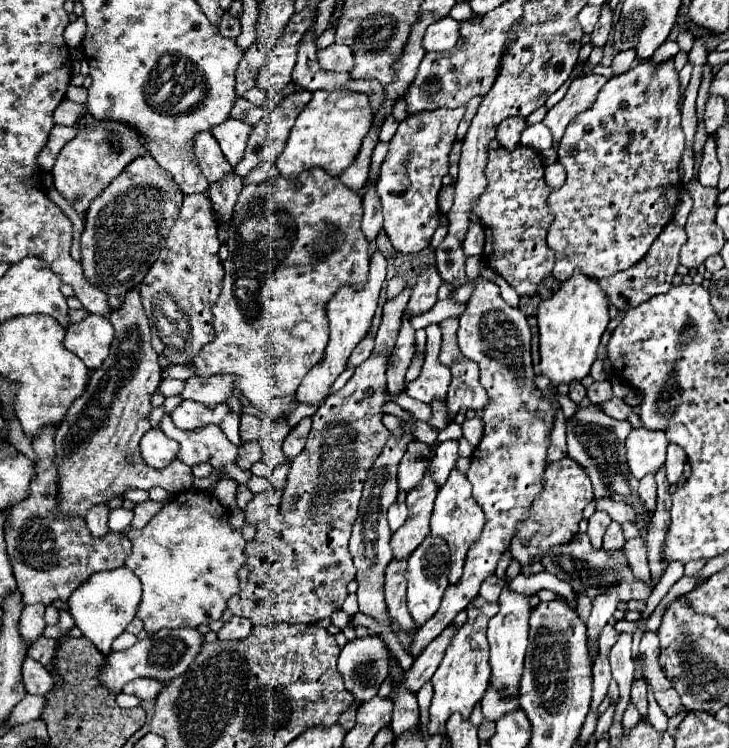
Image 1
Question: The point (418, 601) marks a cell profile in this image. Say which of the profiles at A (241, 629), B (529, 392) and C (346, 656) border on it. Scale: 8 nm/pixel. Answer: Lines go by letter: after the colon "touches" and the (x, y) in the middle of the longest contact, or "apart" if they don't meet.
A: apart
B: touches (438, 608)
C: apart

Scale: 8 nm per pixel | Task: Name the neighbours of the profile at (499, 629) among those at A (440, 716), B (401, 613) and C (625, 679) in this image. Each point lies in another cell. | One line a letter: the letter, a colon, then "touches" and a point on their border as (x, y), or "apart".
A: touches (488, 643)
B: apart
C: apart

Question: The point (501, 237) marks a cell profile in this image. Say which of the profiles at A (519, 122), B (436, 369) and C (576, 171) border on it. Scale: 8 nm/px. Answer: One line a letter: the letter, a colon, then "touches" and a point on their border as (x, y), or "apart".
A: touches (509, 149)
B: apart
C: touches (546, 238)

